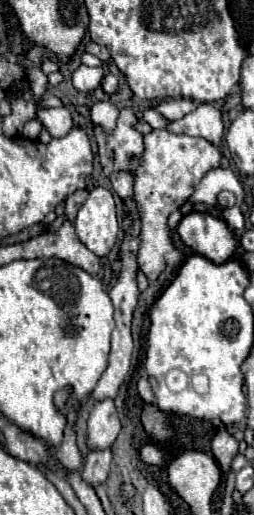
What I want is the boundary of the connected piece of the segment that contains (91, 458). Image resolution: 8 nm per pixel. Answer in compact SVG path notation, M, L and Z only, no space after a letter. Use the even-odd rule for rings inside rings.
M104 449L104 451L90 451L88 457L86 457L86 461L84 461L82 479L84 479L90 487L96 489L102 481L106 481L108 469L110 469L110 461L112 461L110 449Z

